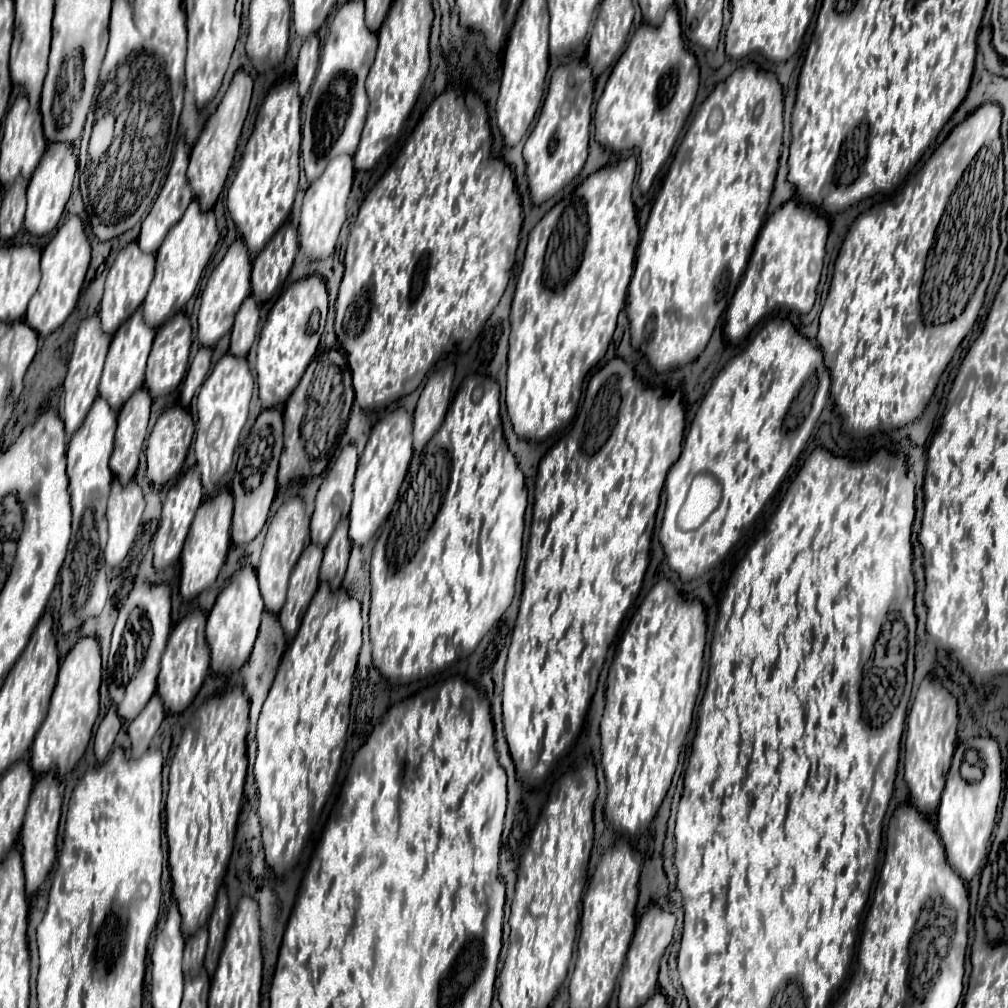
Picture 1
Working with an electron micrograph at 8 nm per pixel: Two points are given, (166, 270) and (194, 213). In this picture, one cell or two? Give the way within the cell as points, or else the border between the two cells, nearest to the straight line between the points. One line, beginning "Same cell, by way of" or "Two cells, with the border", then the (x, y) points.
Same cell, by way of (177, 239)

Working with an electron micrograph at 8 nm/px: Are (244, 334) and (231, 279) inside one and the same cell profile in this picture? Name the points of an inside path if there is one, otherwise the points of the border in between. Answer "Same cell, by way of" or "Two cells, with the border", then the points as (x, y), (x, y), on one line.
Two cells, with the border (228, 335), (243, 301), (252, 294)

